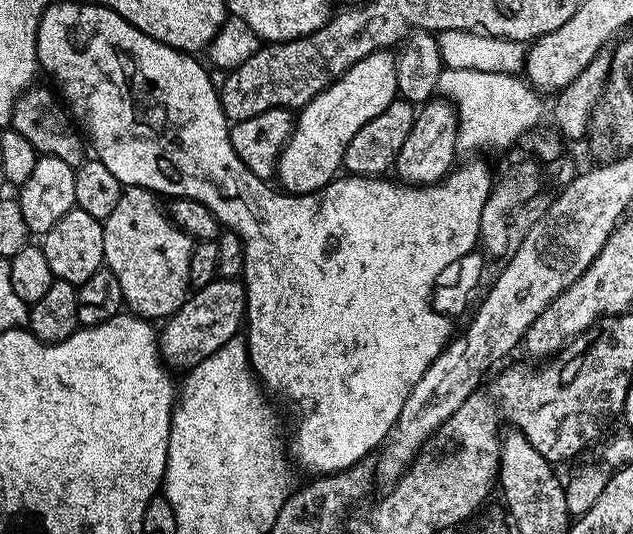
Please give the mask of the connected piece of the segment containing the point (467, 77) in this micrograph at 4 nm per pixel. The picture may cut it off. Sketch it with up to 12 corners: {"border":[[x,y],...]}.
{"border":[[614,48],[545,98],[516,74],[444,68],[460,152],[553,123],[582,140]]}

